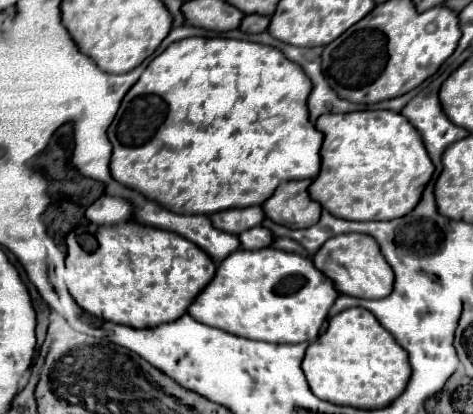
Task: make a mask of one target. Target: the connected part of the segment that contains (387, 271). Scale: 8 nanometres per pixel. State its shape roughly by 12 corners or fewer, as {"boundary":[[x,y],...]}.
{"boundary":[[369,235],[331,237],[311,259],[343,295],[381,299],[395,275]]}

